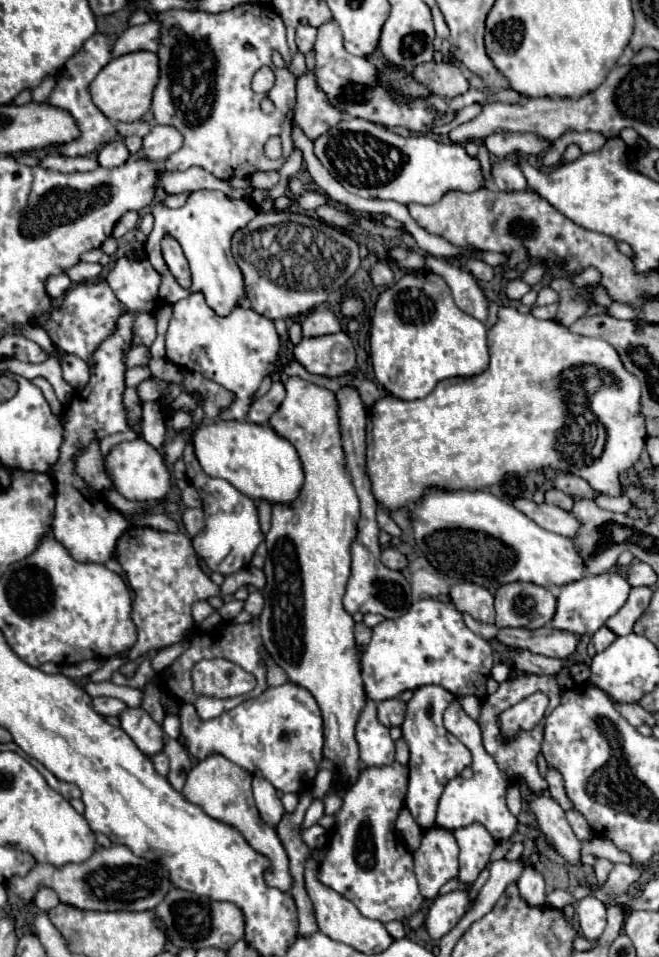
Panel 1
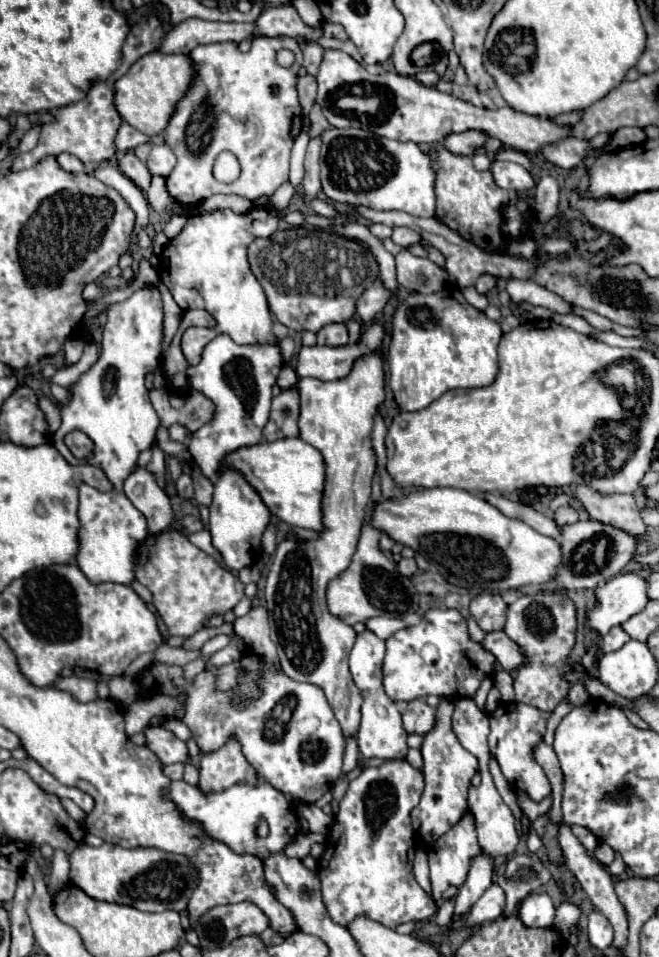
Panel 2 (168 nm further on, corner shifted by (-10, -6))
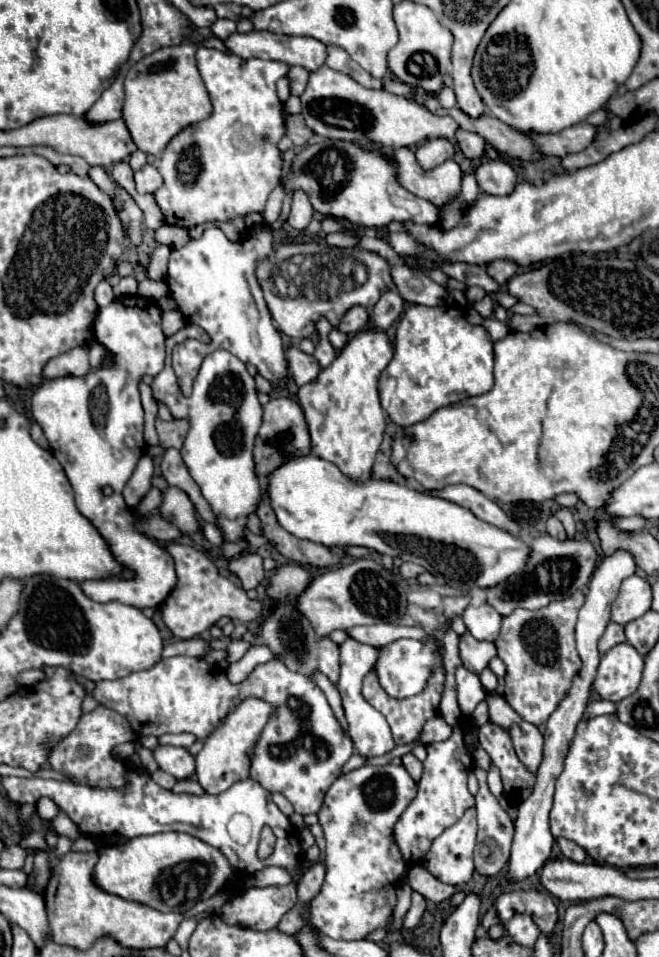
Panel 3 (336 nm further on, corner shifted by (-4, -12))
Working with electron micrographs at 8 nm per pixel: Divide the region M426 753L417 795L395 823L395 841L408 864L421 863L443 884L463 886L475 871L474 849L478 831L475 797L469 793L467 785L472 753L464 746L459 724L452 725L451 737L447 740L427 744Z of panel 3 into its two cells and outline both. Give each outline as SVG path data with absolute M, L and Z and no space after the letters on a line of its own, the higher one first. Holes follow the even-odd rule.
M452 725L451 737L447 740L427 744L426 753L417 795L394 828L395 841L408 864L421 863L435 839L475 805L475 797L469 793L467 785L472 769L472 753L464 746L460 725Z
M471 807L465 811L460 820L447 828L435 839L429 852L423 857L421 865L437 880L443 882L443 884L449 884L453 887L467 884L475 871L474 849L476 846L477 831L476 810L475 807Z

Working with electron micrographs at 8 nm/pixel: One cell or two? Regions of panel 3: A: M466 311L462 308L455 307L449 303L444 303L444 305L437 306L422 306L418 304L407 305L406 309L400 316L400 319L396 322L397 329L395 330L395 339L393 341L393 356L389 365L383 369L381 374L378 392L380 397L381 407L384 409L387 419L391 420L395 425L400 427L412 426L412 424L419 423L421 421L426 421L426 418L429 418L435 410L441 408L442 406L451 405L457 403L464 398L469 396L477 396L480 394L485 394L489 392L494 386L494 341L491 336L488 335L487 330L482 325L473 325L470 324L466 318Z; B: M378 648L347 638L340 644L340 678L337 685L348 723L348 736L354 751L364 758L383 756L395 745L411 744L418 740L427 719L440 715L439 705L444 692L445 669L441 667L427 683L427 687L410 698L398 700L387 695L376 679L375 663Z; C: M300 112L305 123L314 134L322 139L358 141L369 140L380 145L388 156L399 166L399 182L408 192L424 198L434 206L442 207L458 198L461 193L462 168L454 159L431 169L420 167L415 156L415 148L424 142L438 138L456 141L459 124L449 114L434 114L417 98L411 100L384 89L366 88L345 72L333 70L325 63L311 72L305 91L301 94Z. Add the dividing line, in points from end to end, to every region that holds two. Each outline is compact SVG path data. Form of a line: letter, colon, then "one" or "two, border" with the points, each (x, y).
A: one
B: two, border (373, 669), (362, 679), (361, 694), (385, 718), (396, 744)
C: two, border (383, 149), (391, 150), (399, 147), (414, 149)

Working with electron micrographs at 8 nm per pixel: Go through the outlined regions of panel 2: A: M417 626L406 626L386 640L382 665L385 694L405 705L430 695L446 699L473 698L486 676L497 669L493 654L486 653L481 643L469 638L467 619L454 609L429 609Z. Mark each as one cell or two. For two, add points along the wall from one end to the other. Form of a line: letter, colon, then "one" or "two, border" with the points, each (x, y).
A: one

